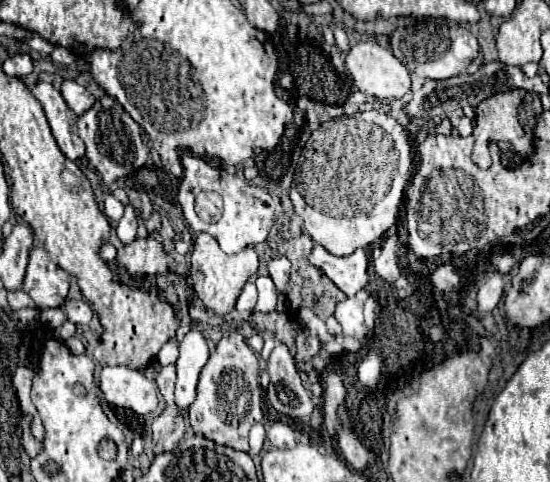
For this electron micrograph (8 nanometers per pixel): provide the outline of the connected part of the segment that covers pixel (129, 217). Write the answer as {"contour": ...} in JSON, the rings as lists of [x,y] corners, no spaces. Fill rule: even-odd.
{"contour":[[[129,204],[125,206],[123,218],[117,222],[117,238],[125,240],[121,244],[131,244],[131,240],[135,240],[135,234],[137,234],[137,214],[135,208]]]}

